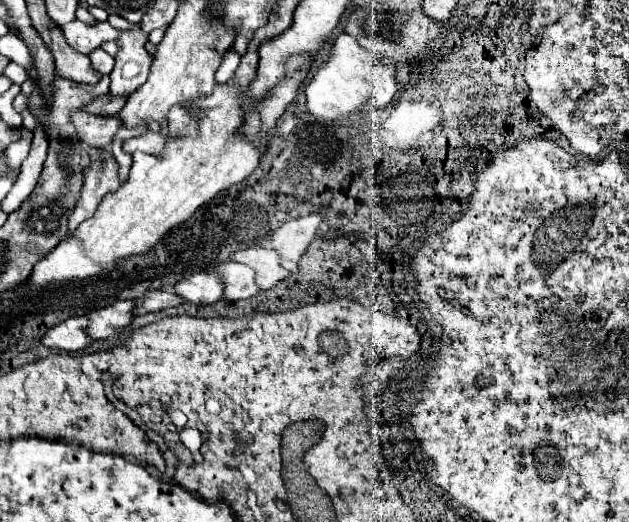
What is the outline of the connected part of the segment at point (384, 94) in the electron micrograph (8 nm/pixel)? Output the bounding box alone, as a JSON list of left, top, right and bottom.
[304,34,398,122]

